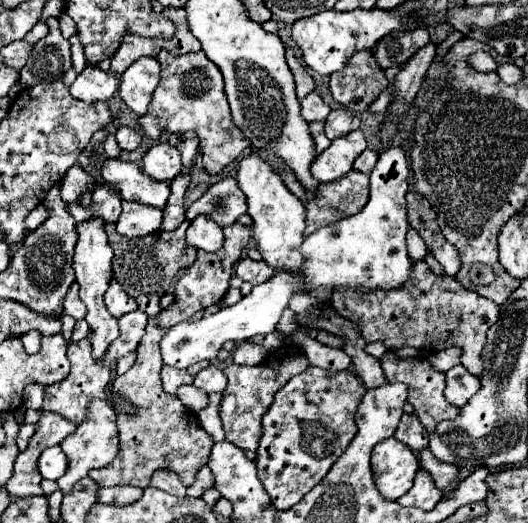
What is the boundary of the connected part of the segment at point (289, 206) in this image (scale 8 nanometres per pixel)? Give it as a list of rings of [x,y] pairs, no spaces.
[[[255,152],[247,154],[239,160],[237,182],[243,194],[247,196],[249,216],[253,218],[253,238],[257,248],[263,254],[263,260],[269,262],[273,268],[287,268],[297,270],[301,266],[299,246],[303,242],[305,230],[305,206],[303,202],[287,190],[281,178],[271,170],[271,166]]]

